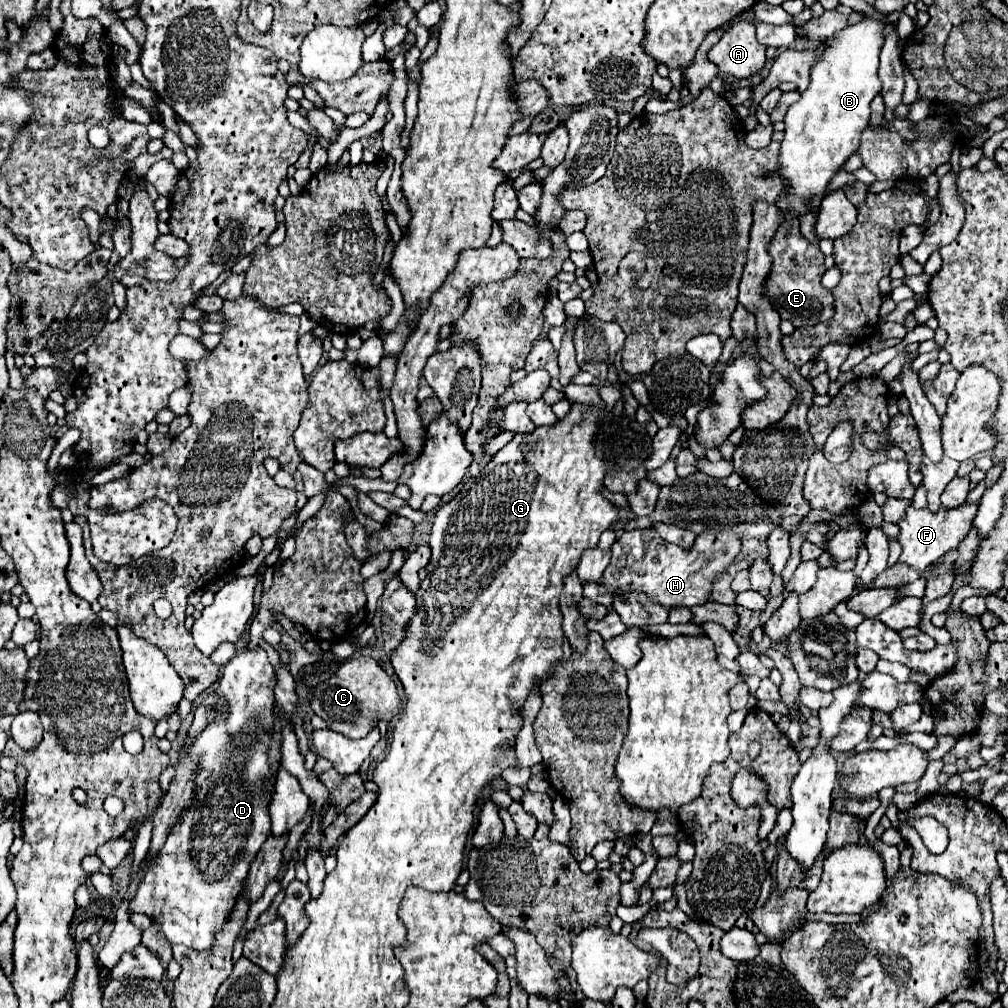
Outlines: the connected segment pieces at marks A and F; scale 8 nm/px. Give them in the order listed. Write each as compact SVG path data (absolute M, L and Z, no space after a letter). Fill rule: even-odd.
M734 22L718 44L708 52L708 60L726 76L736 80L750 78L764 68L766 48L756 40L754 24Z
M964 504L956 510L940 510L940 514L932 514L930 510L916 510L912 506L908 506L906 518L898 522L900 534L898 534L898 542L902 544L902 556L900 562L912 566L916 572L924 572L932 562L936 562L940 556L944 556L946 552L958 548L958 544L966 538L972 520L976 516L978 506L976 504Z

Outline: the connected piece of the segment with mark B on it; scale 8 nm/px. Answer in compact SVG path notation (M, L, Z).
M862 12L862 18L856 24L850 24L824 40L826 48L812 64L808 88L802 92L802 98L788 108L784 118L786 138L780 148L780 174L788 182L790 192L778 200L778 206L786 210L784 220L808 212L804 200L824 192L846 158L854 154L860 134L870 120L870 102L882 90L878 56L884 46L884 26L884 14L870 16Z

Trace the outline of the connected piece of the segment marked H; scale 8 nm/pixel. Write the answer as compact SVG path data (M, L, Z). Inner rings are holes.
M654 528L646 530L630 530L624 532L612 544L612 558L608 568L598 582L598 594L612 594L612 596L626 596L632 592L646 594L652 602L674 608L674 606L698 606L710 598L712 582L716 574L728 570L732 558L740 552L740 540L722 530L704 530L696 544L690 550L684 550L676 544L668 544L660 538Z

